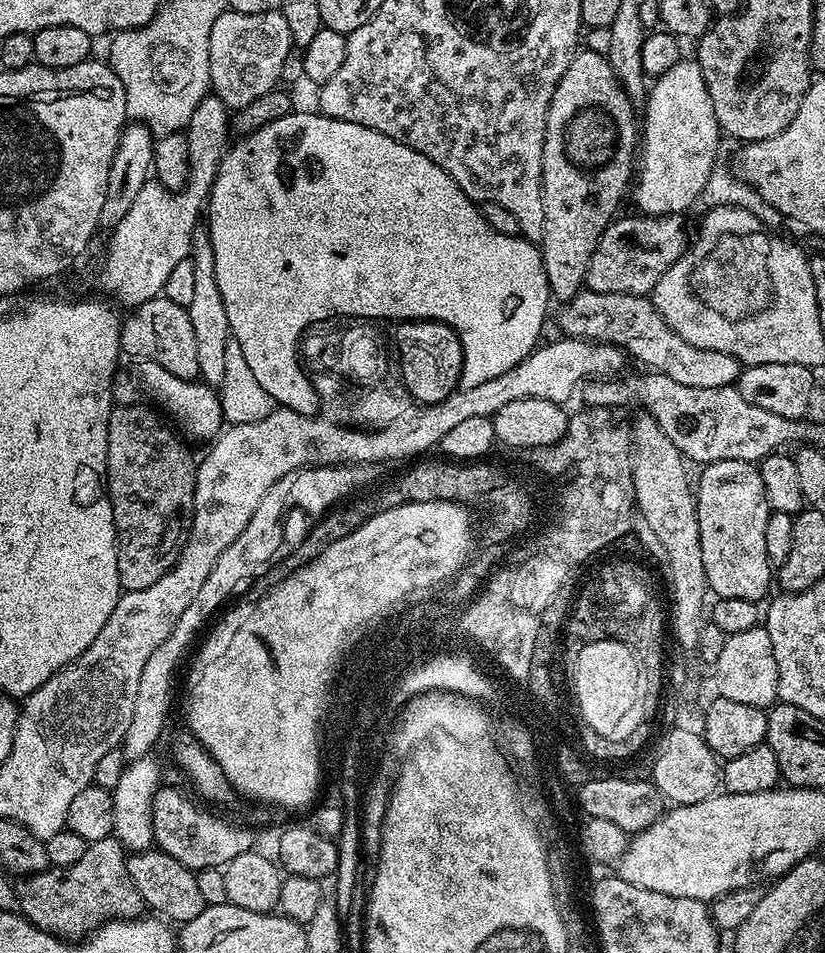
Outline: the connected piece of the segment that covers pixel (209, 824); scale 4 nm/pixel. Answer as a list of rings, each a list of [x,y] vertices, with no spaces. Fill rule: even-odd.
[[[162,786],[157,789],[155,798],[152,799],[151,820],[153,843],[159,851],[170,854],[180,864],[195,872],[222,868],[238,854],[253,851],[255,831],[251,827],[244,824],[234,827],[231,825],[233,824],[231,821],[220,817],[213,811],[204,809],[201,805],[198,806],[176,788]]]

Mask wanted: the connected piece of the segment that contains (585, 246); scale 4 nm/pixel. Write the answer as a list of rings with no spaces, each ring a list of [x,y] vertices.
[[[587,50],[577,51],[566,70],[566,74],[562,74],[562,78],[554,90],[554,98],[550,102],[550,110],[546,118],[546,138],[542,146],[542,211],[546,214],[546,234],[538,247],[540,257],[544,260],[548,291],[553,301],[563,302],[574,298],[585,287],[584,279],[586,278],[586,270],[590,266],[590,254],[594,254],[594,250],[598,246],[598,238],[602,238],[602,230],[606,230],[606,226],[612,223],[617,215],[616,207],[620,204],[624,190],[627,186],[629,189],[628,175],[631,172],[633,175],[634,157],[638,152],[638,116],[637,113],[636,116],[632,113],[632,108],[634,108],[634,102],[624,93],[624,87],[621,86],[619,78],[616,77],[614,70],[608,64],[607,56],[600,56],[596,52]]]

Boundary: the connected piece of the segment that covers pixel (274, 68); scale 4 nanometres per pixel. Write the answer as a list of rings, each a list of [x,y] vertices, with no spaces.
[[[226,10],[210,30],[208,83],[211,91],[229,110],[262,98],[262,94],[281,83],[280,71],[288,60],[288,51],[293,48],[290,26],[286,26],[286,18],[280,11],[242,14]]]

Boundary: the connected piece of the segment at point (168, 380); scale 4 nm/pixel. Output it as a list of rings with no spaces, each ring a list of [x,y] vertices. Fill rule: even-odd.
[[[139,360],[134,364],[132,376],[141,393],[152,398],[166,414],[167,412],[182,426],[183,430],[196,440],[213,441],[222,432],[225,418],[222,414],[220,397],[217,391],[200,380],[178,378],[156,362]]]

